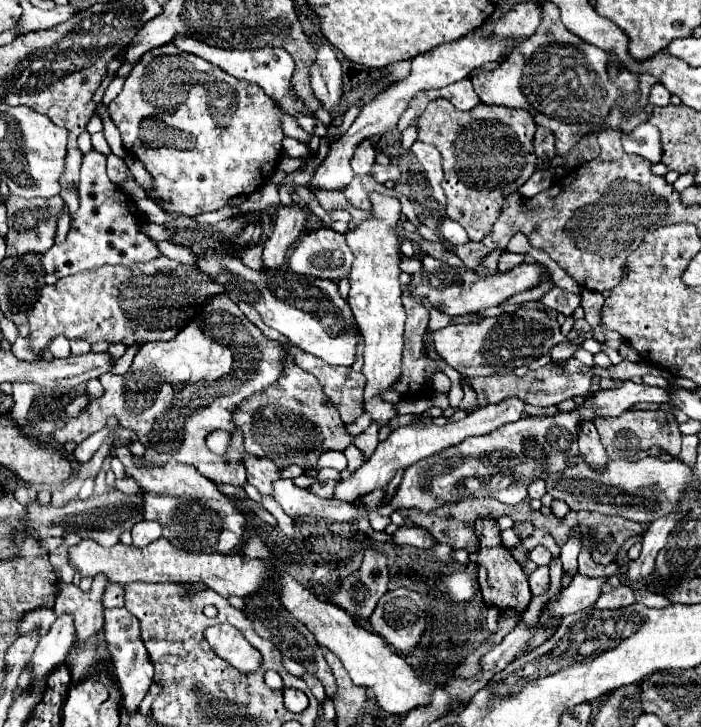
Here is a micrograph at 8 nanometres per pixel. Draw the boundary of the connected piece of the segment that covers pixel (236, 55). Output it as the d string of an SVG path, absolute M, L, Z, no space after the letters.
M176 37L176 41L172 41L176 45L176 49L184 51L184 53L192 53L192 55L198 55L206 61L210 61L212 65L220 67L222 71L226 71L228 75L234 75L238 79L246 79L250 83L256 83L260 85L266 95L270 99L274 99L276 103L282 105L282 109L288 113L288 115L294 115L294 111L302 111L302 113L308 113L312 115L312 111L308 111L292 93L292 87L290 87L290 77L294 73L294 61L290 57L288 51L284 49L272 49L272 47L264 47L264 49L220 49L220 47L212 47L212 45L206 45L204 41L196 41L194 37Z

